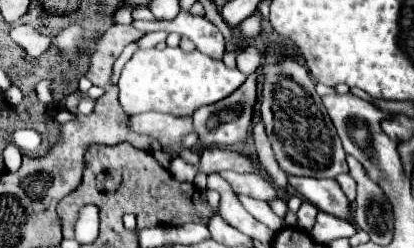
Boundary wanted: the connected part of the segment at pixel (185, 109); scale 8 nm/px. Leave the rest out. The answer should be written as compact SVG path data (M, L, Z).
M180 46L164 50L136 50L120 74L120 104L126 114L154 110L174 116L192 116L200 106L214 104L230 96L242 86L244 80L246 74L242 74L238 68L228 68L222 60L210 58L200 50L184 52Z

